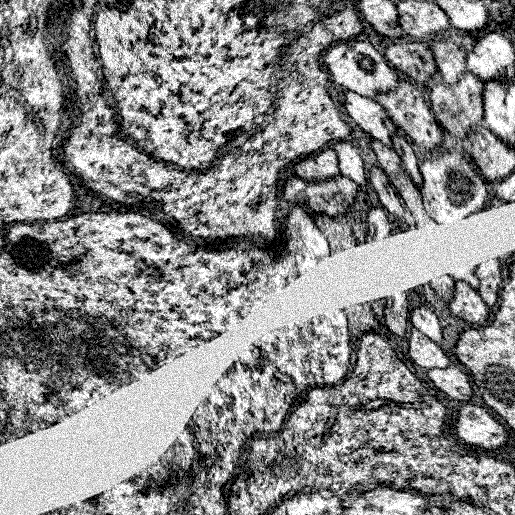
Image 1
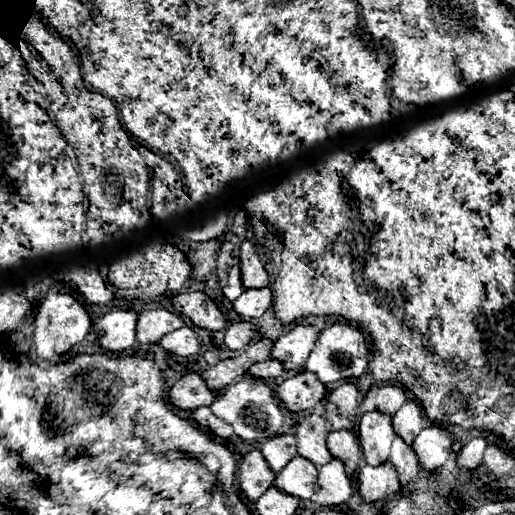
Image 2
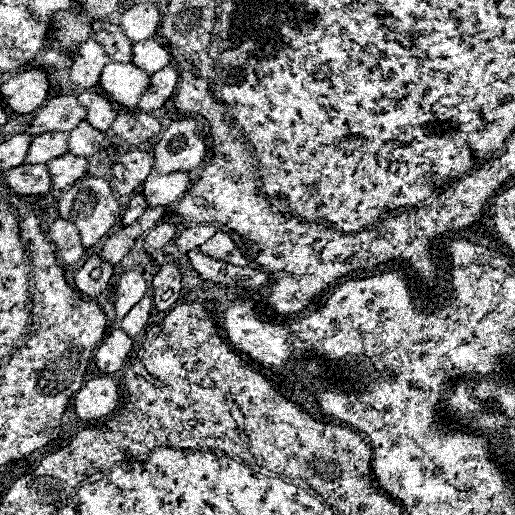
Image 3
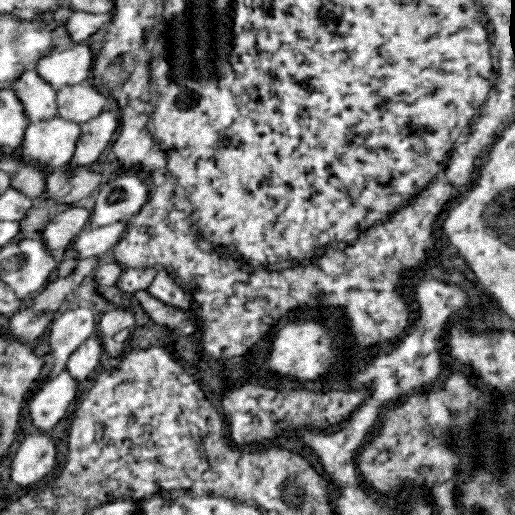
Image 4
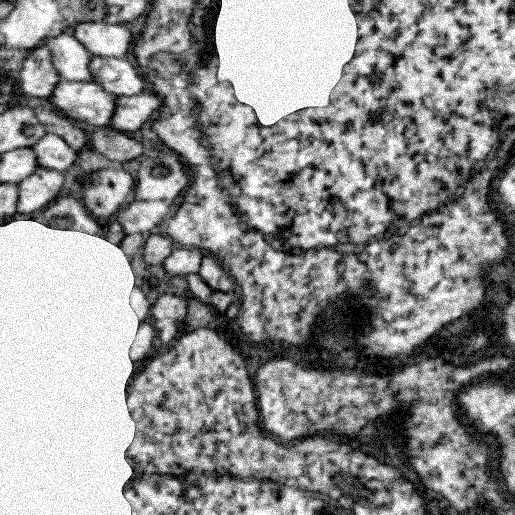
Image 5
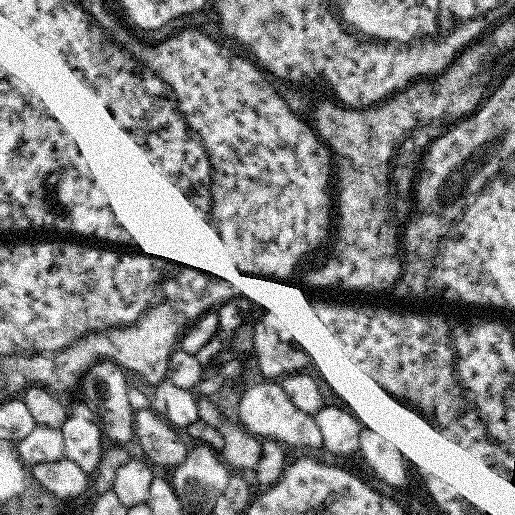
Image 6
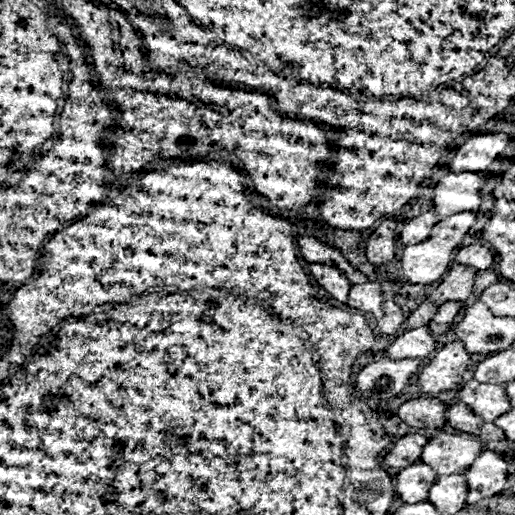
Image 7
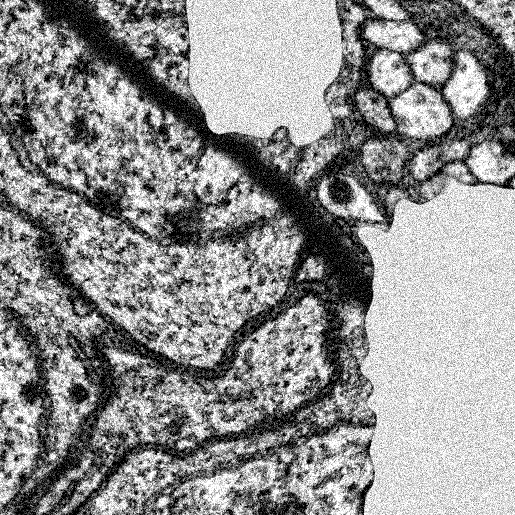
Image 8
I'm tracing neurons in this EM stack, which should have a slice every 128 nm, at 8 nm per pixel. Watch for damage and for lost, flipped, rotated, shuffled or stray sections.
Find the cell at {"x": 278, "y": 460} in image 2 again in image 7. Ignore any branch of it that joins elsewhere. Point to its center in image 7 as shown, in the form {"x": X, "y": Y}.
{"x": 504, "y": 365}

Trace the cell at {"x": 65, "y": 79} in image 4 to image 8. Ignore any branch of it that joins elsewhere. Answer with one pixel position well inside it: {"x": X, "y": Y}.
{"x": 400, "y": 36}

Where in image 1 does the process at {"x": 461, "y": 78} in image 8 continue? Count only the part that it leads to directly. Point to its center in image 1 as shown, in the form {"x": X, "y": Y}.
{"x": 464, "y": 12}

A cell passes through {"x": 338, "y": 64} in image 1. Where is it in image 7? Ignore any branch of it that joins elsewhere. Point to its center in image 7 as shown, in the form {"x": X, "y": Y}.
{"x": 382, "y": 379}

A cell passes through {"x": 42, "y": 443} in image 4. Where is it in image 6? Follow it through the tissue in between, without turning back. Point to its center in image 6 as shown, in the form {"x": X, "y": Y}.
{"x": 384, "y": 452}

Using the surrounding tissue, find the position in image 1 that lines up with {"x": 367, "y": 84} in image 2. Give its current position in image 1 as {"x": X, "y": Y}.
{"x": 58, "y": 233}

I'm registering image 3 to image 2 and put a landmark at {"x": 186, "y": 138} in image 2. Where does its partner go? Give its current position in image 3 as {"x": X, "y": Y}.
{"x": 392, "y": 434}

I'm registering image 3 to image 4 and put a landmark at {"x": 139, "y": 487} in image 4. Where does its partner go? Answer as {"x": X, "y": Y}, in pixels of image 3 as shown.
{"x": 179, "y": 435}

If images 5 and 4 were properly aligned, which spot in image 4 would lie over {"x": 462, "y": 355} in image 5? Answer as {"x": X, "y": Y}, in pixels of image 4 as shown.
{"x": 396, "y": 379}

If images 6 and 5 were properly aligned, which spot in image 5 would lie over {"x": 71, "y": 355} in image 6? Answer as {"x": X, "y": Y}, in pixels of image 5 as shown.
{"x": 183, "y": 148}

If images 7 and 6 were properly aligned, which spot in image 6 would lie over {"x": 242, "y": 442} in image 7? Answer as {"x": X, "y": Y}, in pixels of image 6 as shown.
{"x": 37, "y": 258}

